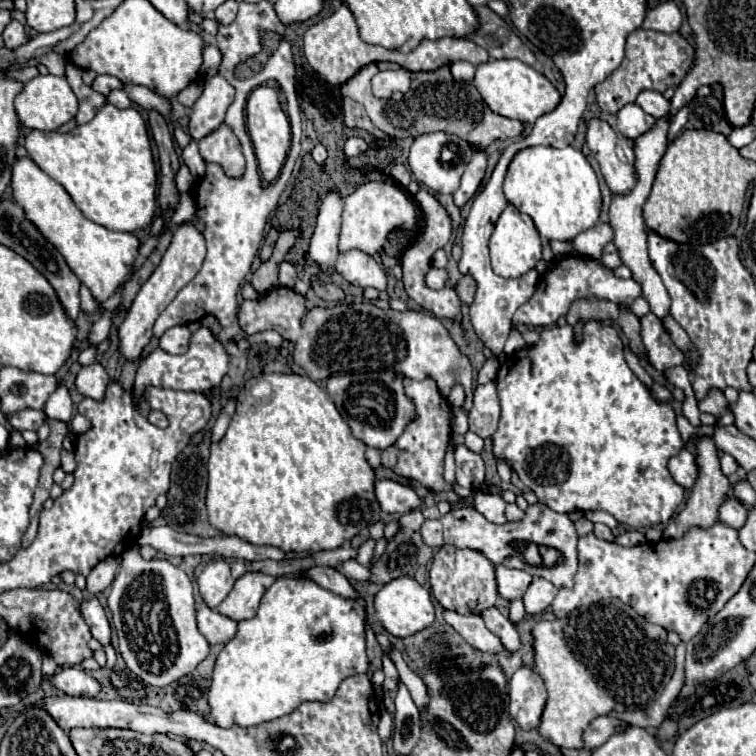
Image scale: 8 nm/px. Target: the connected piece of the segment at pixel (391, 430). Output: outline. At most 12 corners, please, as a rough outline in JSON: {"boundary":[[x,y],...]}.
{"boundary":[[393,371],[333,375],[353,437],[387,449],[417,417]]}

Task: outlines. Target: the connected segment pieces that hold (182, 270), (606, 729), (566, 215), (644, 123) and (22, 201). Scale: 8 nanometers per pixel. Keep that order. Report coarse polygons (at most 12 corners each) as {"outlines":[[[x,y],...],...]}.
{"outlines":[[[173,231],[159,267],[119,325],[119,351],[139,361],[155,319],[199,273],[205,239]],[[597,717],[583,733],[583,749],[601,747],[625,723]],[[573,147],[521,149],[503,193],[543,239],[597,223],[601,191]],[[629,103],[617,113],[617,131],[637,139],[655,119]],[[29,157],[13,201],[65,257],[95,301],[129,279],[133,233],[85,219]]]}

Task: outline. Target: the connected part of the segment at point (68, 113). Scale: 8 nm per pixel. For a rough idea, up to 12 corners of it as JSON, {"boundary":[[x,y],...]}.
{"boundary":[[37,75],[15,111],[25,127],[55,131],[77,115],[65,77]]}

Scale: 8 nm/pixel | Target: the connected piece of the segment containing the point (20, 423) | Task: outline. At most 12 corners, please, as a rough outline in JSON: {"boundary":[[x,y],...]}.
{"boundary":[[21,411],[7,417],[17,431],[37,431],[43,411]]}

